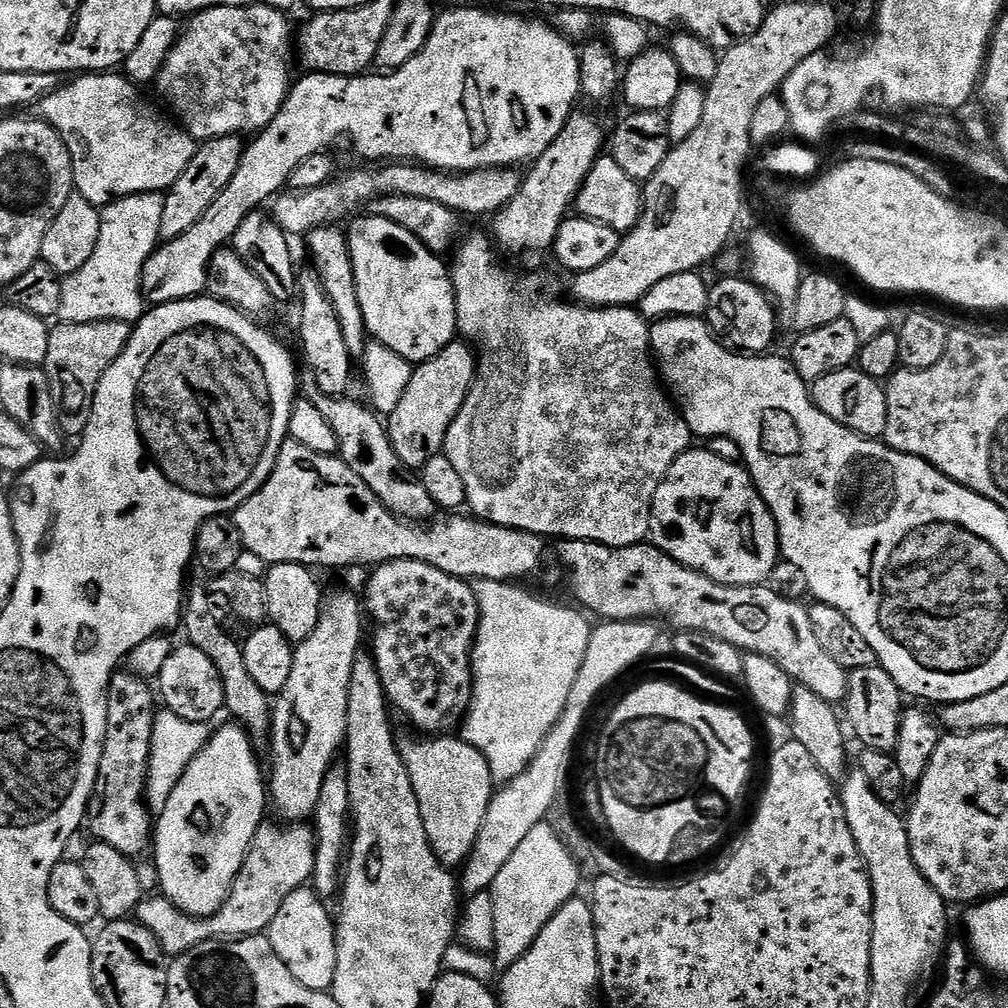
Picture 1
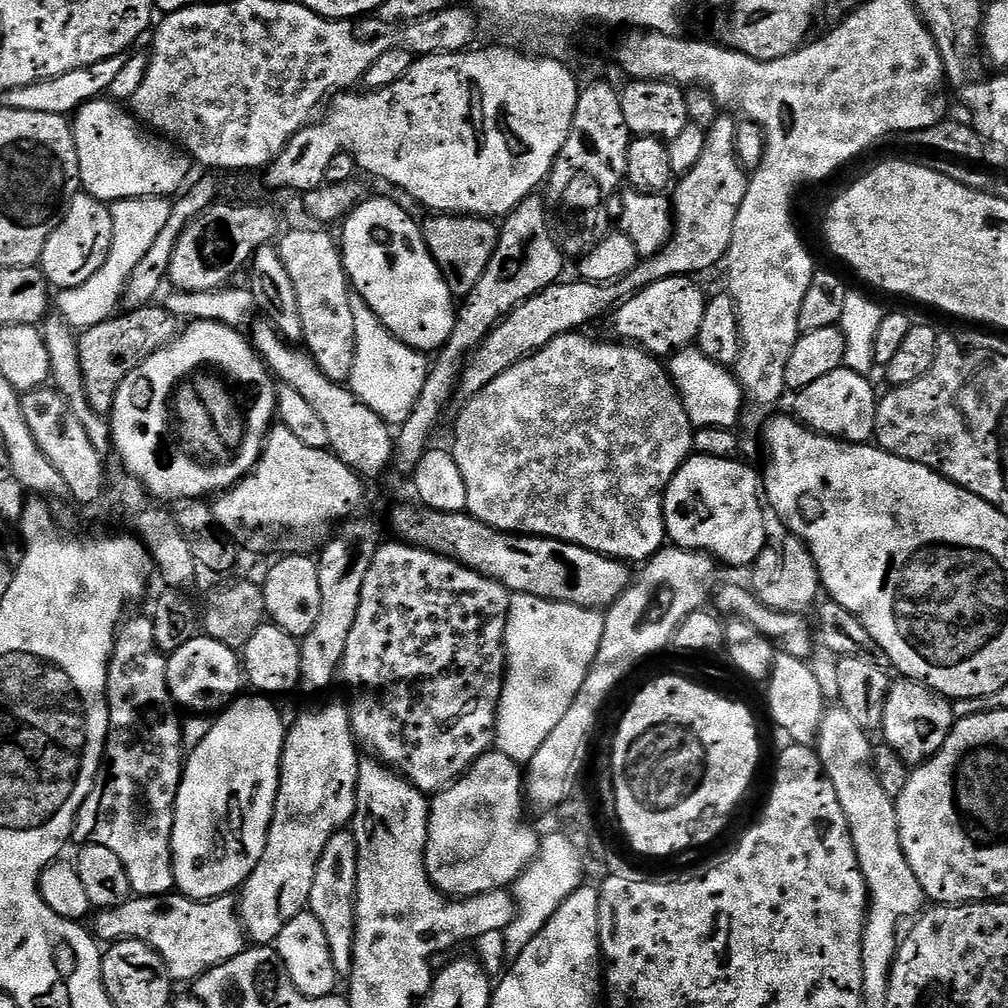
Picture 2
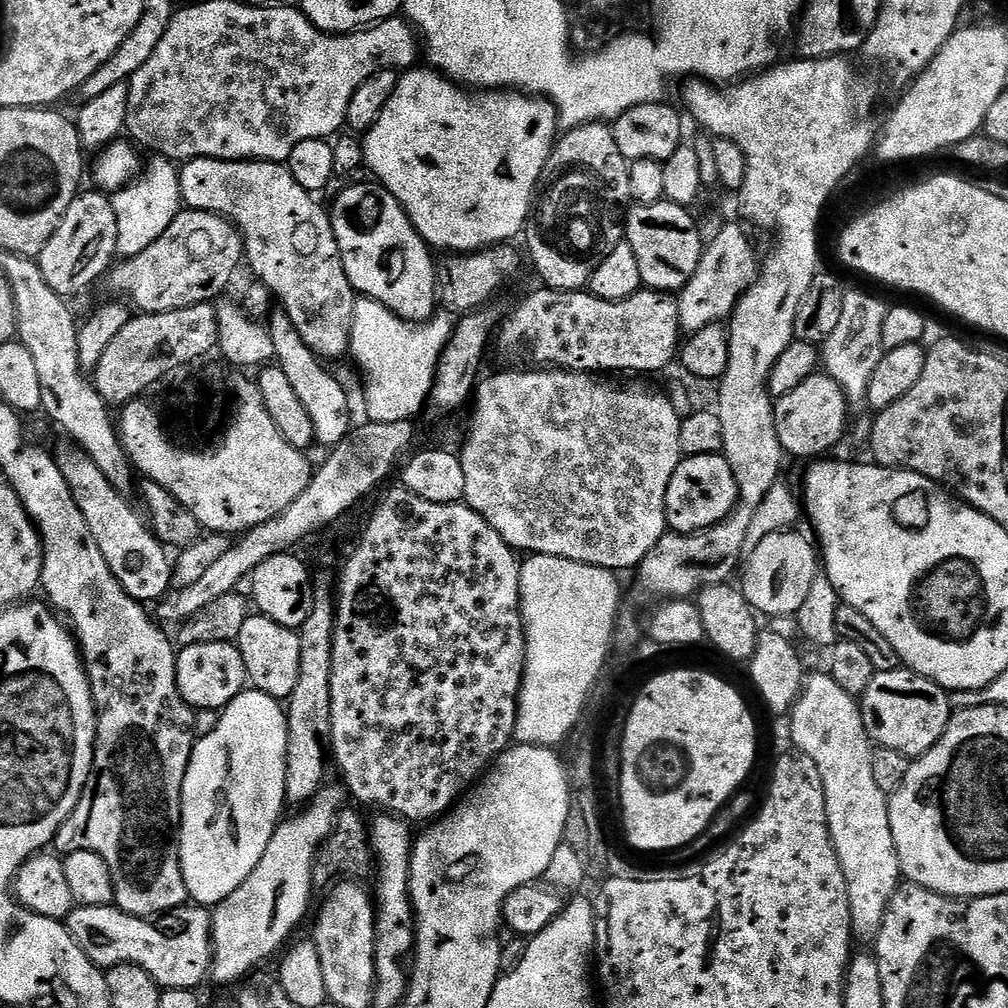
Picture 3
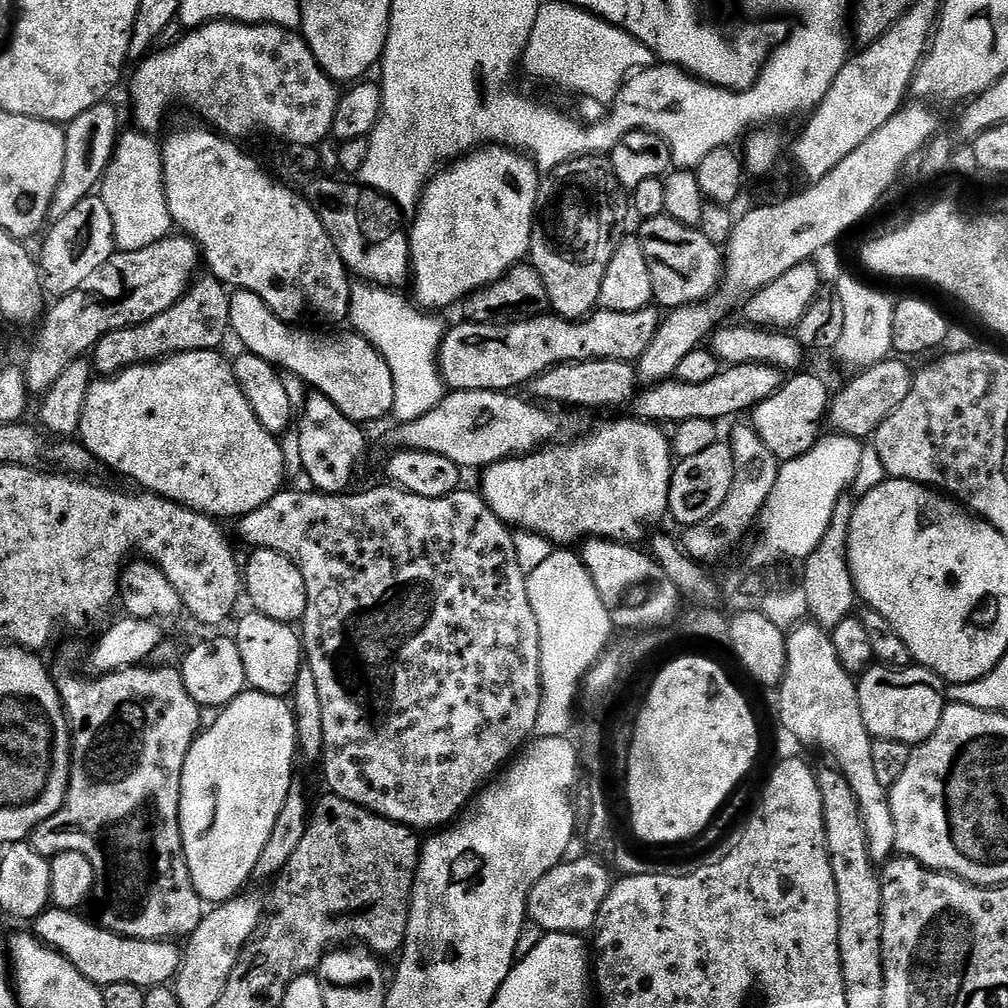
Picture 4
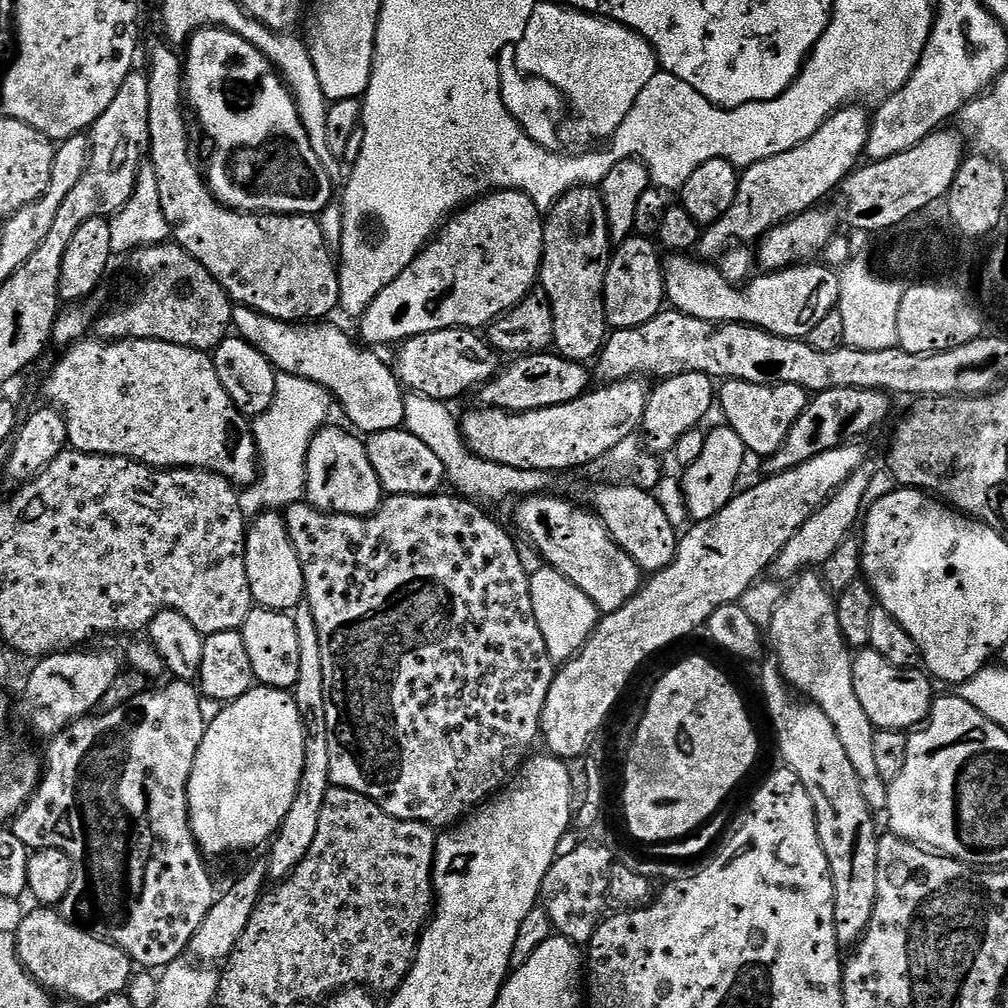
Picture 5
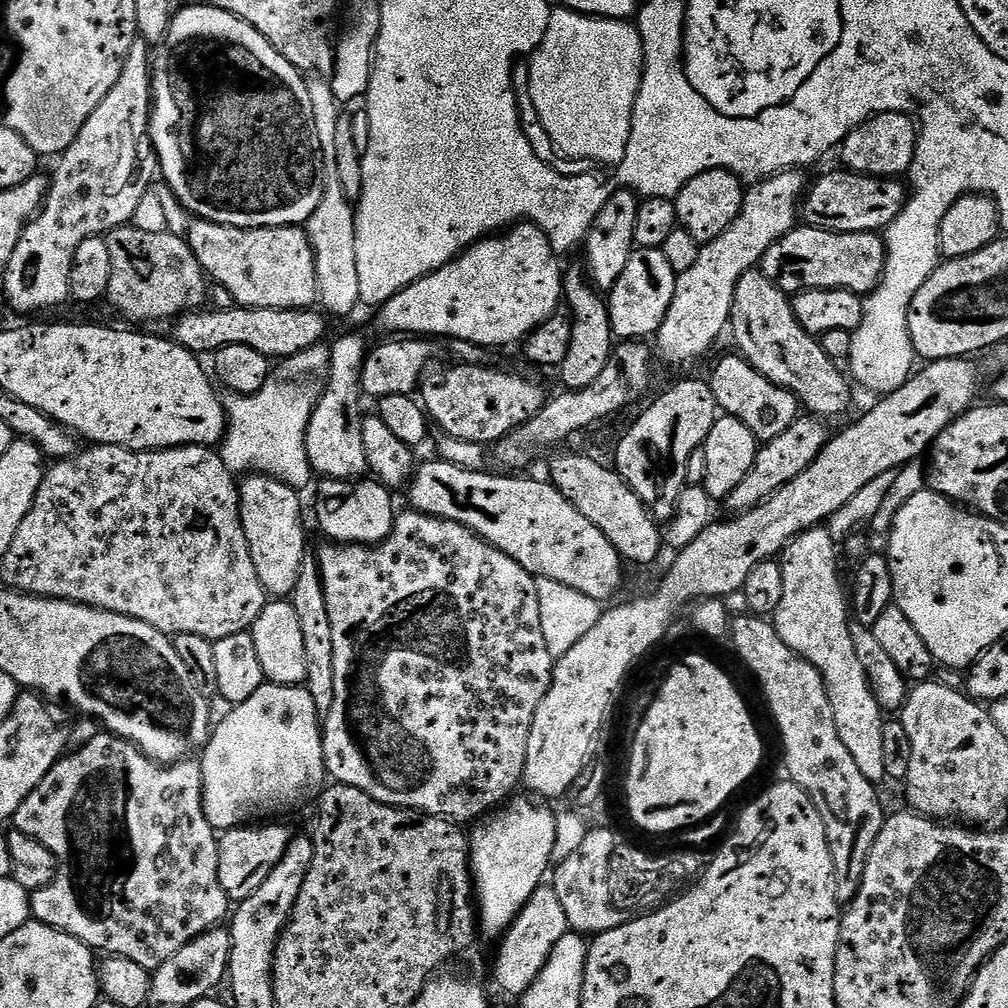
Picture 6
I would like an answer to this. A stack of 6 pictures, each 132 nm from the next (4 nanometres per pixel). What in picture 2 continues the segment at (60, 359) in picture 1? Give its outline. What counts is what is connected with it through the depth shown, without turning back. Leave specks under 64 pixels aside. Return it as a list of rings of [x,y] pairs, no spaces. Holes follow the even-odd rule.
[[[161,306],[134,308],[116,314],[111,320],[83,329],[78,336],[80,366],[84,375],[85,396],[98,413],[108,414],[124,376],[133,372],[150,354],[154,354],[178,334],[177,317]]]

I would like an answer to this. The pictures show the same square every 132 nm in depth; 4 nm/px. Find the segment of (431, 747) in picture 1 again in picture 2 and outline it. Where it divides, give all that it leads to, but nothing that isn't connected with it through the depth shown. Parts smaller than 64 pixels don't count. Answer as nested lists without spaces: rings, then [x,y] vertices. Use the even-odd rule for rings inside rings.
[[[483,752],[460,779],[431,797],[428,837],[424,843],[424,865],[428,871],[428,881],[449,898],[467,898],[479,892],[508,888],[515,884],[521,872],[535,858],[541,841],[535,830],[524,824],[524,808],[526,780],[521,765],[515,764],[501,752]]]

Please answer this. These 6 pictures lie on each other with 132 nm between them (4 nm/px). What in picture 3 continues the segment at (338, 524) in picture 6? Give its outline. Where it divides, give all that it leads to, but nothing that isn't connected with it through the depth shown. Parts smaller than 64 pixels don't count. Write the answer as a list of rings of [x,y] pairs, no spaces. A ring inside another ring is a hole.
[[[283,310],[273,311],[267,317],[266,327],[274,342],[278,367],[282,370],[282,374],[286,374],[290,386],[294,386],[302,406],[306,406],[310,422],[314,422],[316,444],[331,446],[342,442],[342,438],[346,438],[354,427],[352,404],[348,401],[347,390],[340,385],[340,380],[334,373],[324,369],[327,368],[325,361],[315,356],[310,346],[306,346],[306,342],[302,342],[302,334],[298,334],[294,322],[290,322],[290,318]]]

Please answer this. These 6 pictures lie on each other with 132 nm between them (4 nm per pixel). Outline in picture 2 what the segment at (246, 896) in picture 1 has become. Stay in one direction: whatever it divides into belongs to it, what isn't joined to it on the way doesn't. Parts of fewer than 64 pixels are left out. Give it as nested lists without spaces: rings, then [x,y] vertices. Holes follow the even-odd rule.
[[[183,894],[137,896],[117,908],[97,911],[94,935],[100,942],[141,940],[146,942],[166,962],[173,981],[195,982],[208,968],[218,966],[246,947],[244,923],[240,920],[235,895],[218,900],[192,900]]]

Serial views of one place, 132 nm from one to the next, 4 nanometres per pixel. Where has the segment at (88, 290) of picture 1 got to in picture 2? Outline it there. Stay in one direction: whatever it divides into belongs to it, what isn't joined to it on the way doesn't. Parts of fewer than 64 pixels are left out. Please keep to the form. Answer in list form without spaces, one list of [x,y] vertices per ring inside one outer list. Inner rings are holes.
[[[143,196],[133,200],[117,200],[111,205],[114,218],[114,238],[110,242],[110,254],[106,254],[106,262],[82,282],[82,286],[61,288],[55,293],[55,311],[65,320],[73,330],[93,328],[102,322],[111,320],[121,307],[124,291],[130,282],[130,274],[146,253],[150,246],[154,246],[154,238],[162,234],[166,222],[170,219],[172,204],[162,196]]]

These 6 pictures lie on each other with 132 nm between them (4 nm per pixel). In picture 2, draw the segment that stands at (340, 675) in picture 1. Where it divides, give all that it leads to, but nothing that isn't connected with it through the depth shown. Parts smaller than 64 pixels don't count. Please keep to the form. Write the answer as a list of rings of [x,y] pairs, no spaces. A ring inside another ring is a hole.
[[[343,703],[304,712],[285,731],[278,794],[266,850],[262,850],[258,866],[254,866],[238,892],[240,920],[253,945],[271,945],[282,934],[282,926],[307,909],[314,870],[326,842],[352,823],[361,759]]]

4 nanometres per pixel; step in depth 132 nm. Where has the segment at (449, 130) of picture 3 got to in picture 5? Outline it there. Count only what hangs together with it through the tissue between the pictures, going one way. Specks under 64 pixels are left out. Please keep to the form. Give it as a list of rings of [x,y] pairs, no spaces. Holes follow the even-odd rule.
[[[506,188],[490,192],[465,204],[440,229],[432,243],[400,271],[398,278],[370,302],[370,306],[359,317],[360,336],[368,344],[393,344],[410,339],[418,334],[430,334],[434,330],[447,328],[487,329],[493,320],[509,312],[526,294],[537,287],[544,249],[544,216],[542,210],[525,192]]]

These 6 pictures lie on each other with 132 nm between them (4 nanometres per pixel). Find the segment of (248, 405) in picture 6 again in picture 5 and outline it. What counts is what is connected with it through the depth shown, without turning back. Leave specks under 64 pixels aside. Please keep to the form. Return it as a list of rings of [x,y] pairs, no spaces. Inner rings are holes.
[[[276,380],[274,402],[266,414],[255,417],[252,432],[256,436],[258,475],[254,483],[240,492],[240,509],[246,518],[264,512],[280,512],[291,504],[301,503],[306,496],[306,458],[310,442],[326,420],[320,412],[300,412],[302,398],[296,393],[294,380]]]

